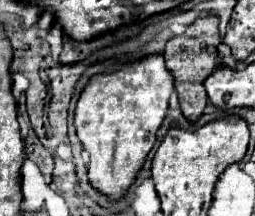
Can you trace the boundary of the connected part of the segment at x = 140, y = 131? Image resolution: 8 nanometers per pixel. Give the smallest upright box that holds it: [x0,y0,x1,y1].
[75,54,173,198]

